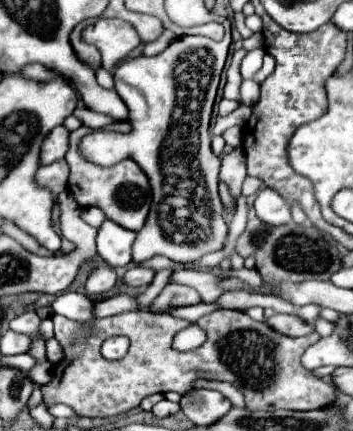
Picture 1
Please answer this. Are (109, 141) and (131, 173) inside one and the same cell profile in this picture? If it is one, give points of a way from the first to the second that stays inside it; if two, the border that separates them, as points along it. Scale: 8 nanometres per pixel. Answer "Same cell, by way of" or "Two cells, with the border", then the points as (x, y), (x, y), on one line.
Two cells, with the border (89, 160), (97, 165), (107, 167), (116, 165), (119, 161), (126, 159), (136, 161), (137, 165), (141, 166), (145, 175), (149, 178), (152, 192)

